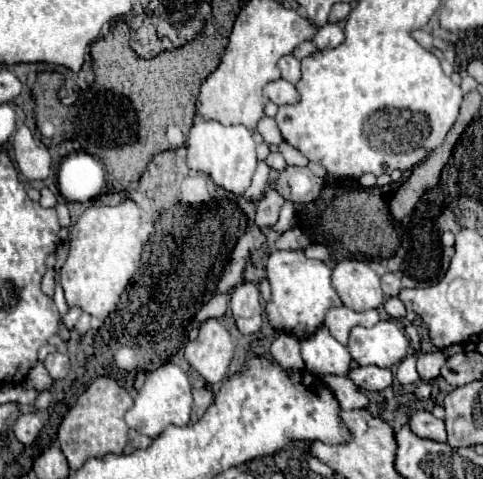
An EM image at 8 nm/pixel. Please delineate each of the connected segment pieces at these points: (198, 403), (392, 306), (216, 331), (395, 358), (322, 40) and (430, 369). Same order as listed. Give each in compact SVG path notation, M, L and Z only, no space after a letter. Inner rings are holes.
M194 389L194 409L192 409L192 423L194 421L198 421L206 411L208 411L208 407L212 405L212 401L214 401L214 397L212 397L212 393L208 391L208 389Z
M390 297L390 299L384 303L384 309L386 309L386 313L388 313L390 317L394 317L394 319L402 319L402 317L406 315L406 307L404 307L404 303L402 303L398 297Z
M218 319L204 321L194 345L186 345L184 355L208 383L222 383L228 377L234 357L234 343L228 327Z
M378 321L374 327L354 327L348 339L348 351L358 365L392 367L408 353L410 341L392 321Z
M326 23L326 27L320 27L318 33L314 35L314 43L318 49L330 49L330 47L338 47L344 39L344 31L338 23Z
M418 351L418 371L426 371L426 379L436 379L440 375L440 367L444 363L442 351L436 353L424 353Z

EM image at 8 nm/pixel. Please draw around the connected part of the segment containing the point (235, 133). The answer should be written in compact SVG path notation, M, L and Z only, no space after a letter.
M198 119L188 135L186 141L188 147L188 167L196 171L208 173L216 185L232 191L232 193L244 193L252 181L252 175L256 171L256 141L252 137L252 131L242 125L222 125L212 119Z

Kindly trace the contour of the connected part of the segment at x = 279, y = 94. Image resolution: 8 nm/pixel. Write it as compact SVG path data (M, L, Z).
M278 79L278 81L270 81L266 87L264 87L264 95L274 101L276 105L286 105L286 103L298 103L300 95L296 91L296 87L286 81L286 79Z

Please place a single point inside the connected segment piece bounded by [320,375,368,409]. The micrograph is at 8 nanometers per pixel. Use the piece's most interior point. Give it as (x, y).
(349, 396)

